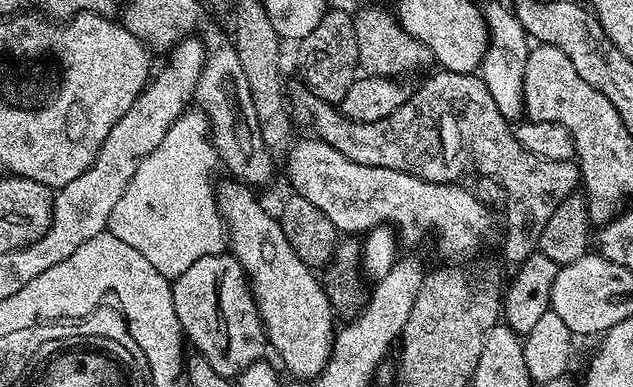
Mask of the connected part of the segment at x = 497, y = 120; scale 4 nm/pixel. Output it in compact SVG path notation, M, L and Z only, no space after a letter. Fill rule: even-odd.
M465 81L465 85L469 85L469 89L461 93L461 105L457 105L453 113L445 113L445 121L441 121L445 156L457 165L457 145L469 145L469 153L473 153L473 169L479 171L480 176L495 179L503 187L511 209L513 205L513 214L505 221L509 230L505 233L505 246L501 253L510 267L516 267L538 252L544 224L560 203L574 194L582 180L581 172L573 161L543 159L527 151L527 147L519 143L514 126L499 115L499 107L495 107L491 91L487 91L485 85L477 85L477 81Z

